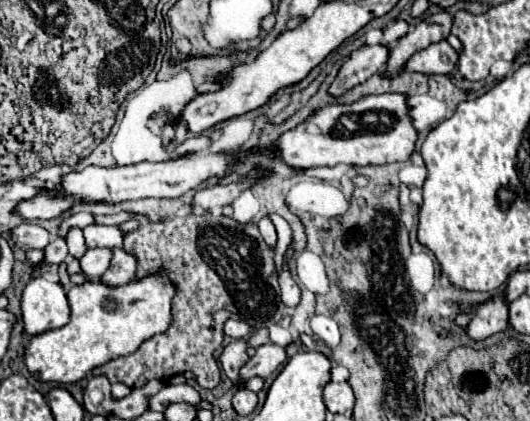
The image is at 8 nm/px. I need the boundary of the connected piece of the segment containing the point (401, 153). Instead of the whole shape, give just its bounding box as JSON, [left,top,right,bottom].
[277,94,417,168]

